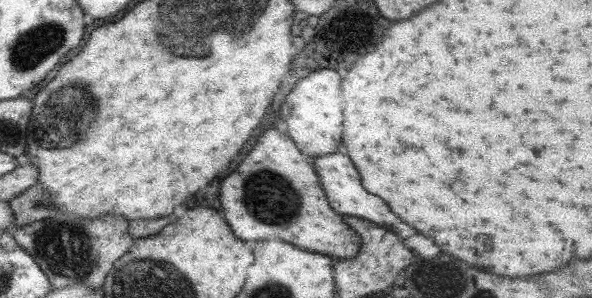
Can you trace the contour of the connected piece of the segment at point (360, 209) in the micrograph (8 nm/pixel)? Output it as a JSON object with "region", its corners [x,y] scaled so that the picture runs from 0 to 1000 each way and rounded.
{"region":[[[542,520],[542,527],[532,527],[527,557],[535,587],[539,587],[542,634],[546,634],[559,705],[566,718],[617,735],[671,789],[677,809],[694,795],[694,789],[701,789],[701,775],[694,762],[677,748],[660,708],[654,708],[654,695],[650,695],[650,681],[644,668],[637,668],[633,654],[623,654],[620,641],[613,641],[613,628],[606,614],[606,587],[603,587],[603,574],[596,567],[593,540],[583,520]]]}

